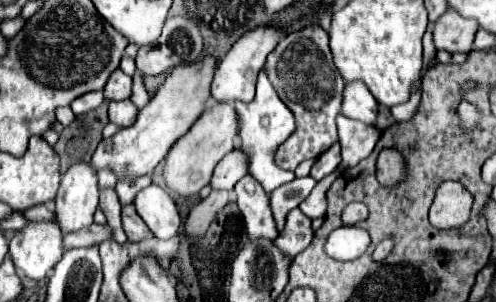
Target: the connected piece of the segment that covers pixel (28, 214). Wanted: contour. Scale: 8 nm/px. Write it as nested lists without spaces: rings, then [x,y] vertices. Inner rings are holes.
[[[36,205],[36,207],[30,207],[30,209],[22,211],[22,215],[24,215],[26,219],[34,219],[34,221],[38,221],[38,219],[52,219],[54,213],[50,211],[48,205]]]

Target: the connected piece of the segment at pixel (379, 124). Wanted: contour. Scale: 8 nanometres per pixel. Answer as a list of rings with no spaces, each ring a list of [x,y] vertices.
[[[378,105],[378,115],[376,115],[374,127],[376,127],[378,131],[384,131],[384,129],[388,129],[388,127],[394,125],[394,123],[396,123],[396,119],[390,115],[390,109],[384,107],[384,105]]]

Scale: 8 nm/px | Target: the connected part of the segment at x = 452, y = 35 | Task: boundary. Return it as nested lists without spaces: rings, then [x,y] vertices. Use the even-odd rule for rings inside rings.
[[[452,7],[434,23],[434,45],[438,51],[446,49],[450,53],[468,53],[474,43],[474,35],[478,31],[476,19],[466,19]]]

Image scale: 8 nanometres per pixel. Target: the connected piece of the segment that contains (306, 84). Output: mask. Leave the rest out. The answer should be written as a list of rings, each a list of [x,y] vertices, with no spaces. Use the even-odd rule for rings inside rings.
[[[308,25],[300,31],[288,33],[268,55],[264,73],[296,121],[294,133],[276,151],[276,165],[286,171],[294,171],[304,159],[322,155],[338,141],[334,119],[340,113],[340,101],[346,83],[332,63],[328,33],[320,25]]]

